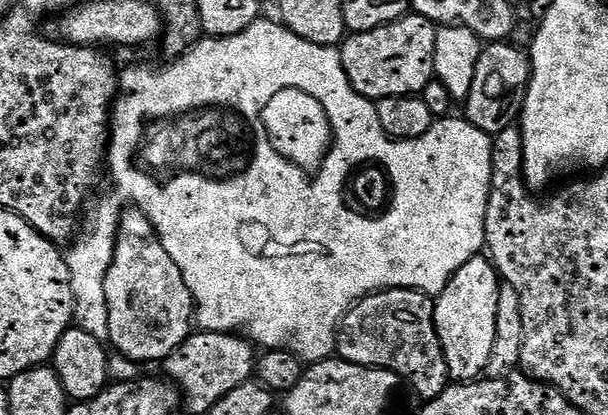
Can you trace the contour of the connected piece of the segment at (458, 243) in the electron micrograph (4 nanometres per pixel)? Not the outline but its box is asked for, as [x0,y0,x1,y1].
[105,19,492,363]

